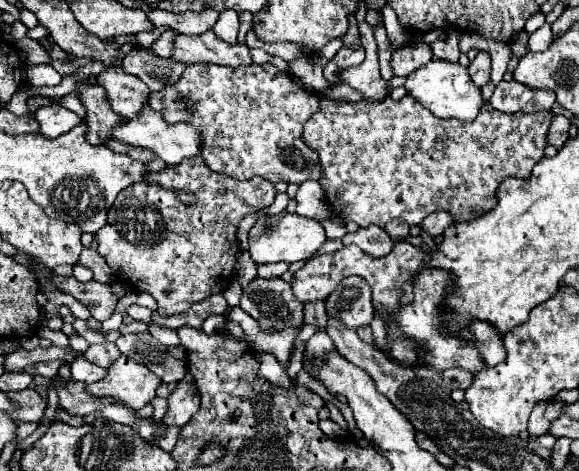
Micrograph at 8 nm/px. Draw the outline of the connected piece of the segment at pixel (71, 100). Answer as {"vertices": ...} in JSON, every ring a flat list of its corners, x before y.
{"vertices":[[76,92,67,94,62,97,61,105,65,108,69,108,71,111,77,113,81,118,85,117,85,108,79,100,79,94]]}

